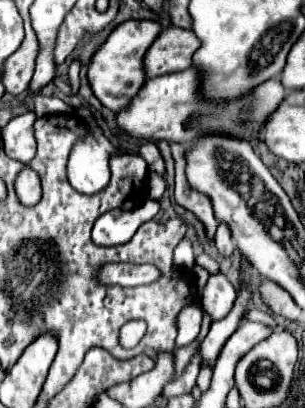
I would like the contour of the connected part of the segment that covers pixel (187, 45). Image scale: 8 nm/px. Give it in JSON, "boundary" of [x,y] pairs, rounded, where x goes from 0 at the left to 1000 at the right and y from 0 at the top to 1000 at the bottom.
{"boundary":[[[557,64],[525,78],[511,108],[485,123],[472,142],[472,162],[485,167],[485,191],[511,191],[531,181],[590,176],[630,162],[630,137],[656,118],[656,98],[630,83],[630,74],[597,74]]]}

